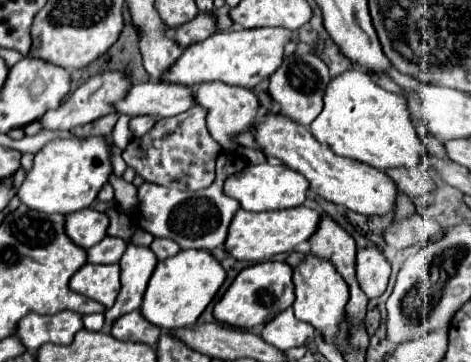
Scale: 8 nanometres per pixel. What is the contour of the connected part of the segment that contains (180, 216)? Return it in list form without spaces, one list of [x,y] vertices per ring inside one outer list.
[[[221,153],[217,157],[217,177],[213,185],[199,191],[179,191],[159,187],[155,183],[143,183],[139,187],[139,227],[155,237],[169,237],[181,249],[215,249],[225,243],[229,223],[239,209],[239,201],[223,193],[223,183],[231,173],[245,167],[245,159],[235,153]]]

